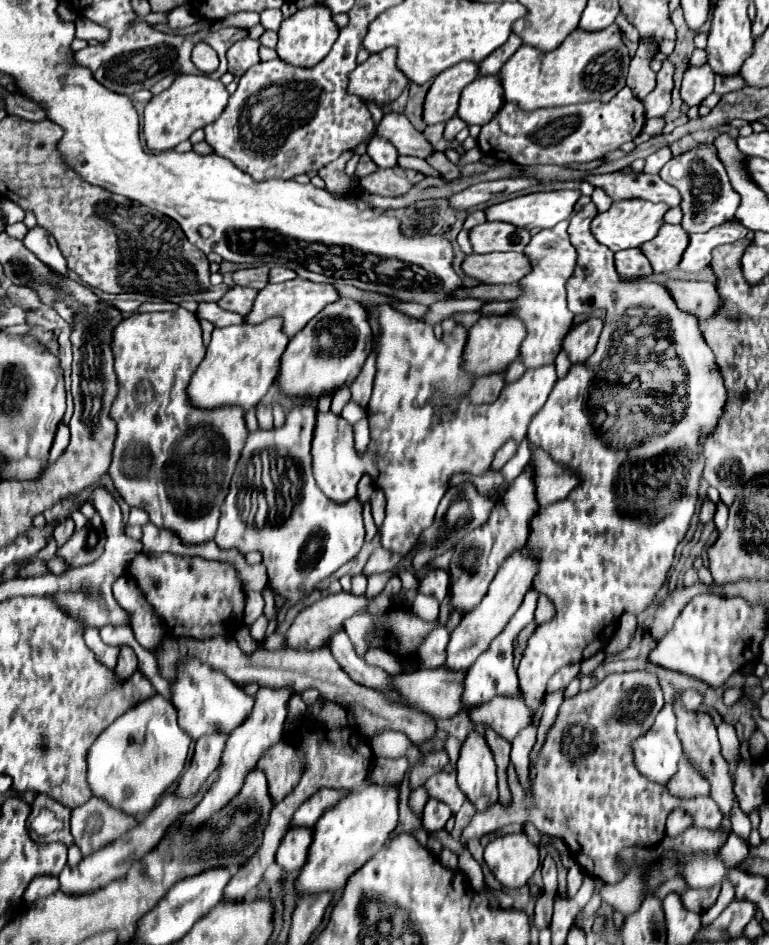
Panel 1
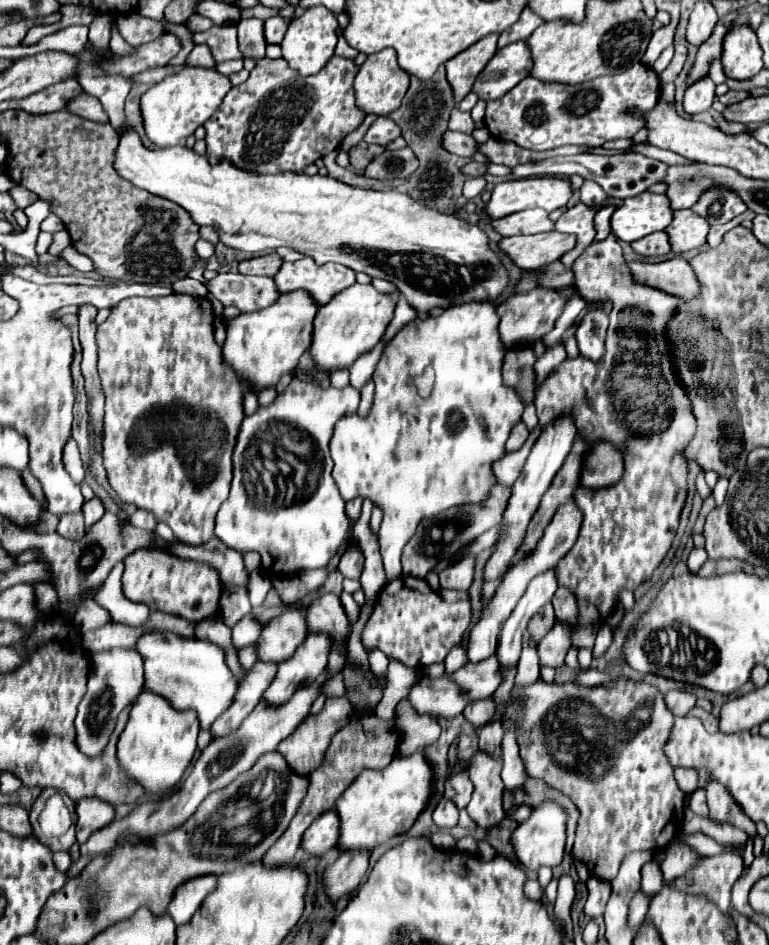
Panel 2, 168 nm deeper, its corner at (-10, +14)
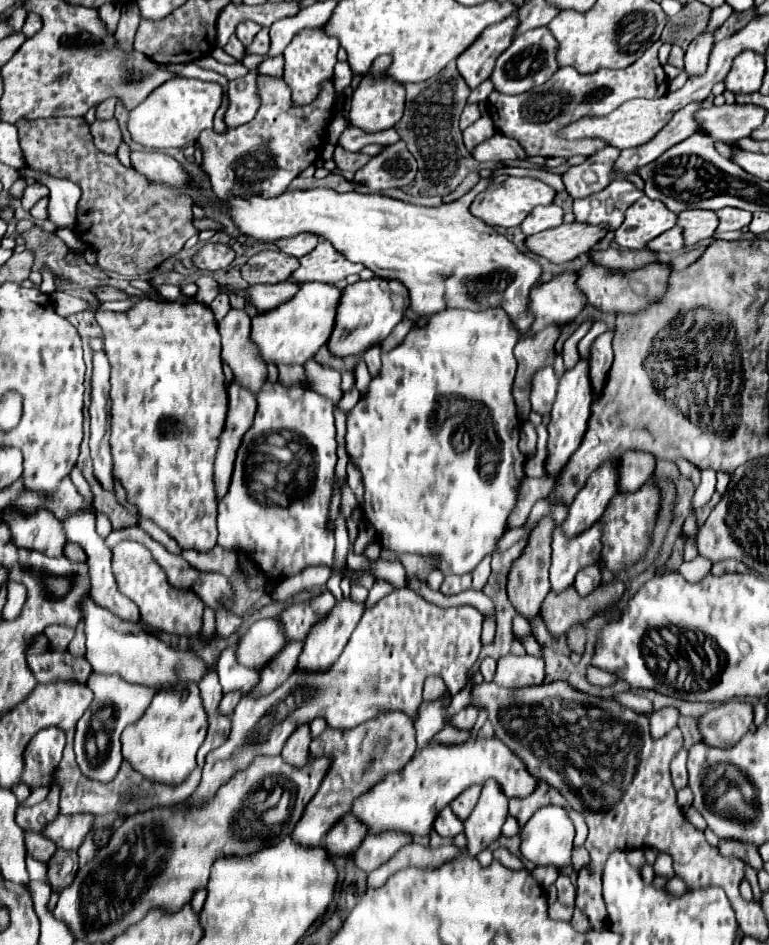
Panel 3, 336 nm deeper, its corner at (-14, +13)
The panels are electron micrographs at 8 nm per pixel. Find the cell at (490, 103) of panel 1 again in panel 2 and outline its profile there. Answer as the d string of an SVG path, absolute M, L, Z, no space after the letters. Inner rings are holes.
M514 42L490 58L486 68L478 74L472 92L486 102L502 98L508 90L512 90L520 80L528 76L528 70L530 50L526 42Z

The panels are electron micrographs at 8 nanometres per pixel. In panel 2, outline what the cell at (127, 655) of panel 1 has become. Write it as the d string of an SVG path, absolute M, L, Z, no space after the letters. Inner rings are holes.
M106 650L90 656L90 678L88 678L88 692L78 706L76 716L76 734L78 746L84 754L98 754L102 746L106 746L116 718L124 706L136 700L136 696L144 690L144 670L142 670L142 656L136 650Z

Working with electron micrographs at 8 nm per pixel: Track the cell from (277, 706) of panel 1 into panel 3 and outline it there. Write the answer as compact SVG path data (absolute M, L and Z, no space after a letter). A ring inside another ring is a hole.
M352 599L336 603L334 609L310 629L298 667L302 671L330 667L346 647L352 631L364 615L364 609L364 603Z

